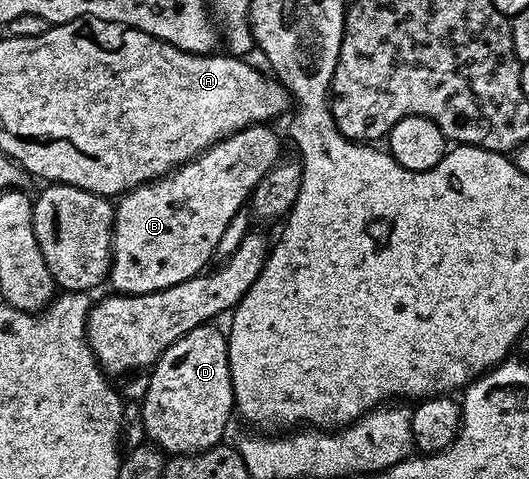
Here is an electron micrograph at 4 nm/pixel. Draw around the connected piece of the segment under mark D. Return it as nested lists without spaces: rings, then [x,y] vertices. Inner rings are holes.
[[[214,323],[198,324],[193,330],[189,330],[189,334],[185,334],[181,338],[177,338],[177,342],[173,342],[173,346],[169,346],[155,361],[150,369],[151,377],[147,380],[147,389],[143,392],[143,428],[147,431],[146,439],[154,444],[157,448],[162,448],[164,453],[174,454],[177,456],[187,456],[190,452],[204,452],[212,448],[214,444],[220,443],[224,439],[223,436],[227,432],[227,423],[231,420],[231,412],[236,411],[235,395],[233,394],[233,382],[229,374],[229,354],[227,353],[227,338],[224,329],[214,328]]]

